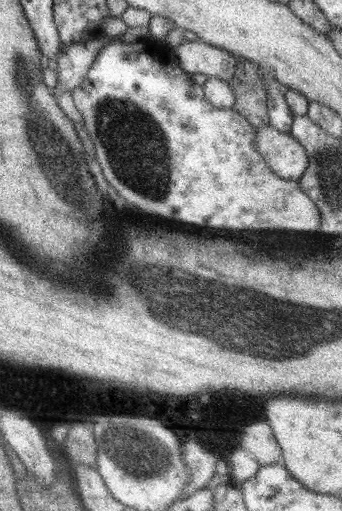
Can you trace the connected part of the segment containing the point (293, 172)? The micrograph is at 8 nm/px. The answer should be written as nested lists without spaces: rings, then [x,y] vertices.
[[[269,124],[254,129],[255,148],[271,172],[286,180],[299,179],[309,163],[305,148],[290,134],[279,133]]]

